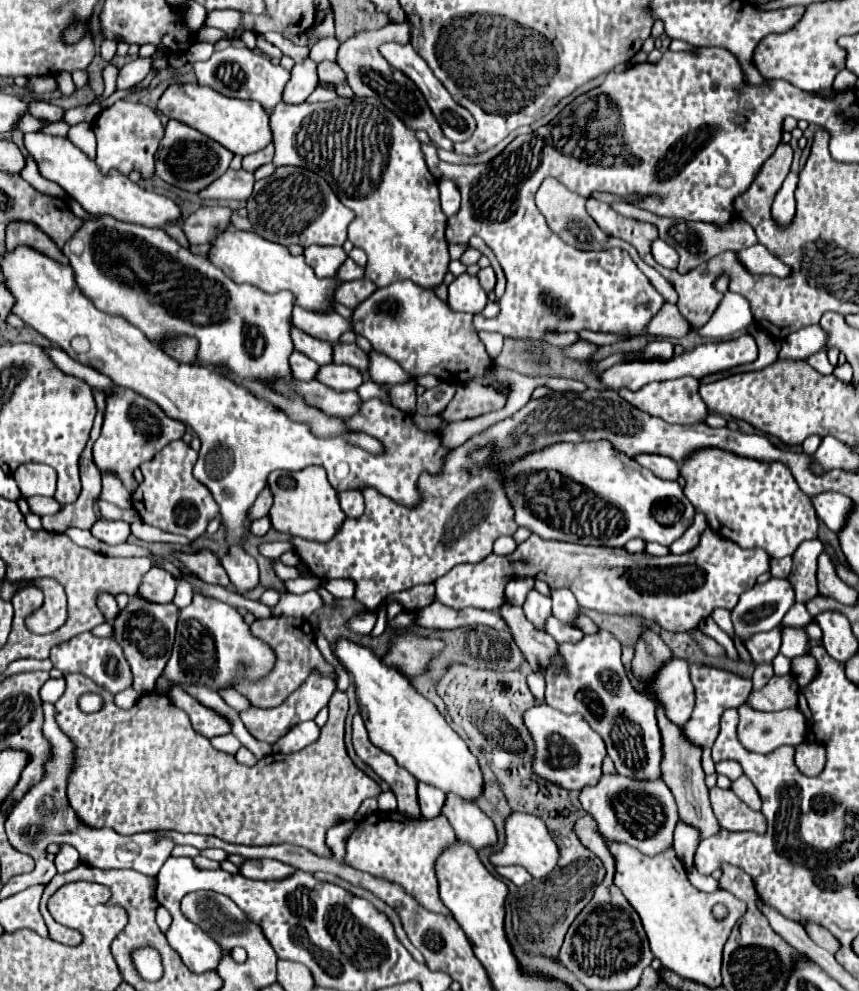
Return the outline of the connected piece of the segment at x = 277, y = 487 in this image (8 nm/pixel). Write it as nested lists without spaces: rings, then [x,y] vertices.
[[[308,466],[298,472],[274,470],[268,476],[268,484],[274,492],[274,506],[270,510],[270,520],[278,532],[298,536],[304,540],[328,542],[334,538],[334,534],[346,520],[340,508],[338,492],[330,486],[326,472],[320,466]]]

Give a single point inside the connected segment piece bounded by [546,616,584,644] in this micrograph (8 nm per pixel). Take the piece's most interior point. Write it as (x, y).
(558, 631)

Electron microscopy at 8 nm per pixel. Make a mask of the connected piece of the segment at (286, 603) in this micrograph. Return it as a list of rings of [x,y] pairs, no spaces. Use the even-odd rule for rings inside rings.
[[[306,592],[306,594],[282,594],[280,602],[272,608],[274,616],[292,616],[292,618],[310,618],[314,610],[322,606],[322,598],[318,592]]]

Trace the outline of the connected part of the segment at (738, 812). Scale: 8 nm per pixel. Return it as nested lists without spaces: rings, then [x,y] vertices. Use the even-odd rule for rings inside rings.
[[[718,786],[710,788],[710,802],[722,828],[728,828],[732,832],[736,830],[752,830],[756,834],[766,832],[766,820],[762,812],[756,812],[750,806],[746,806],[730,788],[728,790],[722,790]]]

